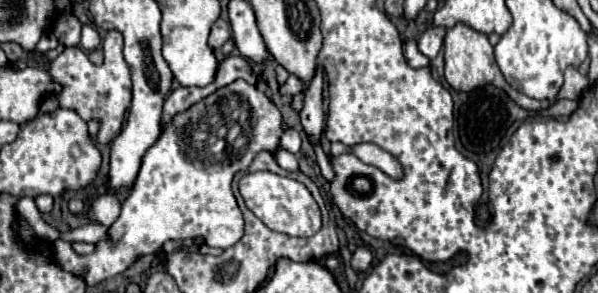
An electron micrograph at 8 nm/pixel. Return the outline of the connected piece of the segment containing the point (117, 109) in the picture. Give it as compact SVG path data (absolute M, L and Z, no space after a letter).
M108 31L102 49L104 49L104 63L94 65L80 47L68 47L50 63L50 75L64 87L62 93L58 95L60 107L76 111L86 121L98 119L100 121L98 143L110 143L122 129L126 111L130 107L132 79L130 79L130 67L126 65L122 55L122 33Z

